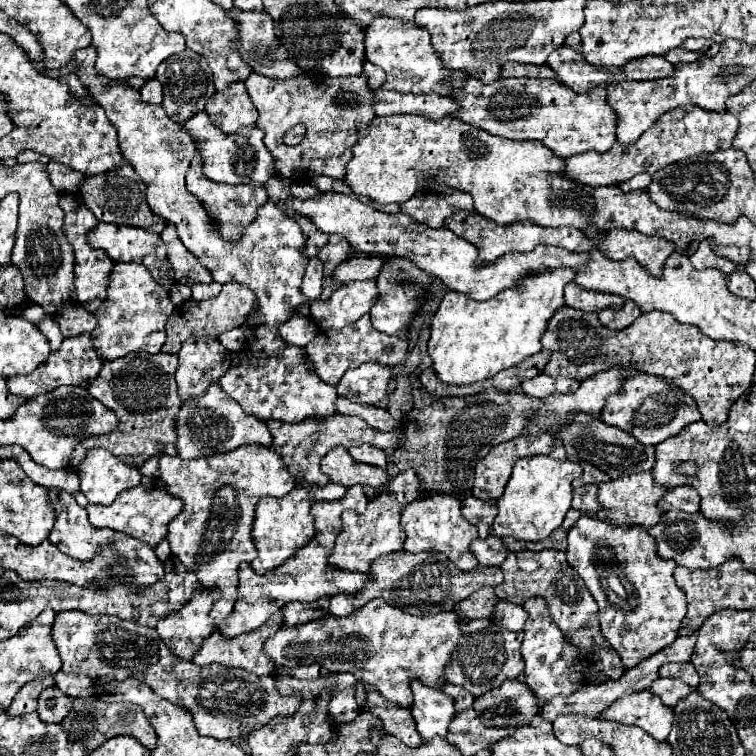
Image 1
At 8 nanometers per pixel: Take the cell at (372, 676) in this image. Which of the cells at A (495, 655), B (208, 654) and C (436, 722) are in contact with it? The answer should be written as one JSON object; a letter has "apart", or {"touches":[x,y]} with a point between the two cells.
{"A":{"touches":[449,659]},"B":{"touches":[265,653]},"C":{"touches":[423,682]}}

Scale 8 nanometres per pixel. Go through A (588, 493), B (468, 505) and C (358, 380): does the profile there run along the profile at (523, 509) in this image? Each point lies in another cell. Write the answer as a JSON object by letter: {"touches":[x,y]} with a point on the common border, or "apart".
{"A":{"touches":[572,497]},"B":{"touches":[494,518]},"C":"apart"}

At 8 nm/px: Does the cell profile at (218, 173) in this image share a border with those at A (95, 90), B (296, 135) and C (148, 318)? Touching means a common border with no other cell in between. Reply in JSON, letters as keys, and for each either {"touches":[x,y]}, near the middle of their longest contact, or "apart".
{"A":{"touches":[191,138]},"B":"apart","C":"apart"}

